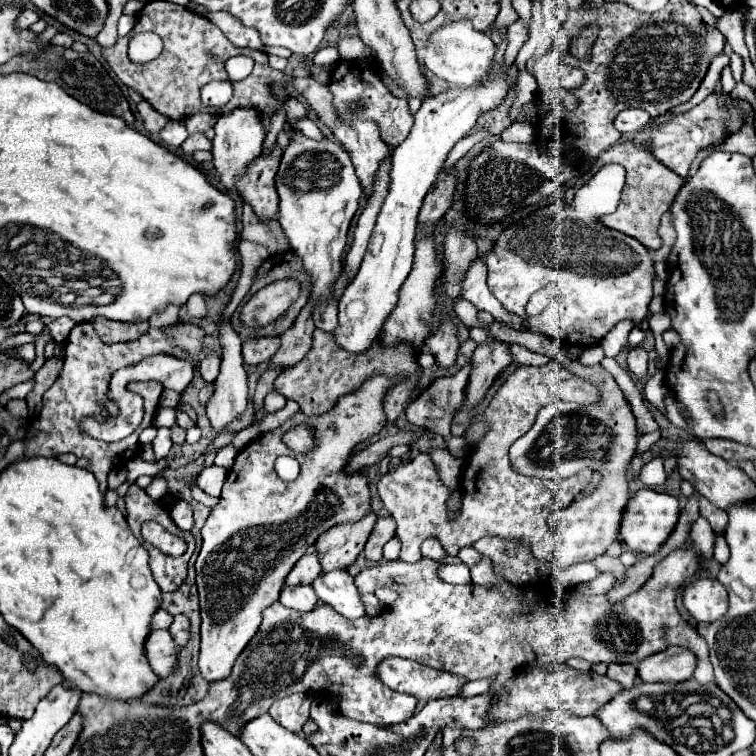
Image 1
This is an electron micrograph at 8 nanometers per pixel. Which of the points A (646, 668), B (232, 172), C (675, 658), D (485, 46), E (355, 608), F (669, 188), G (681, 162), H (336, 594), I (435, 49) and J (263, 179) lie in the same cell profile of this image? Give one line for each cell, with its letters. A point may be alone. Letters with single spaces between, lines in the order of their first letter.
A C
B
D I
E H
F
G
J

